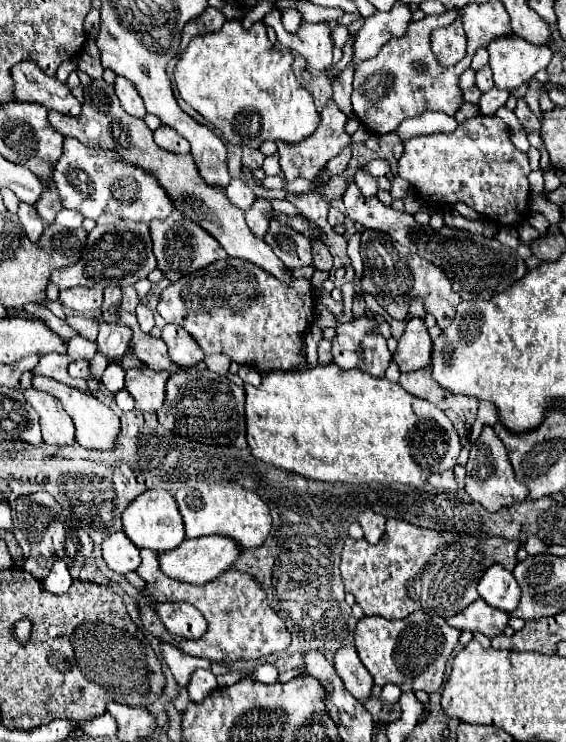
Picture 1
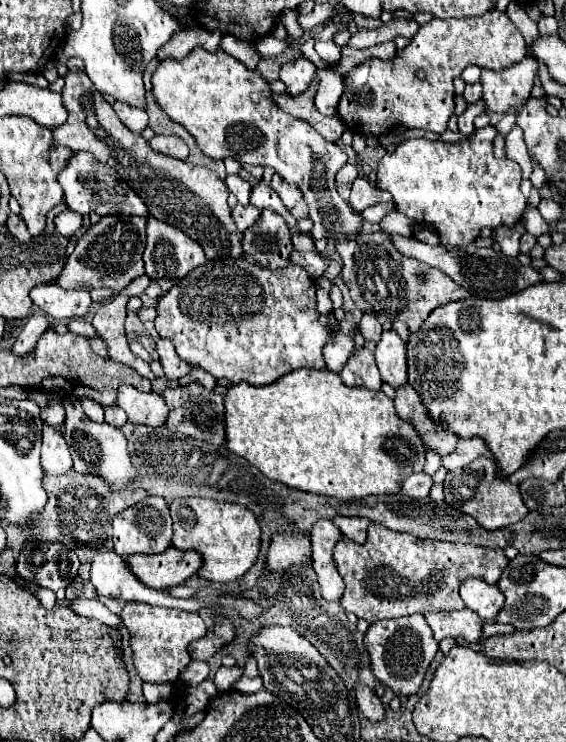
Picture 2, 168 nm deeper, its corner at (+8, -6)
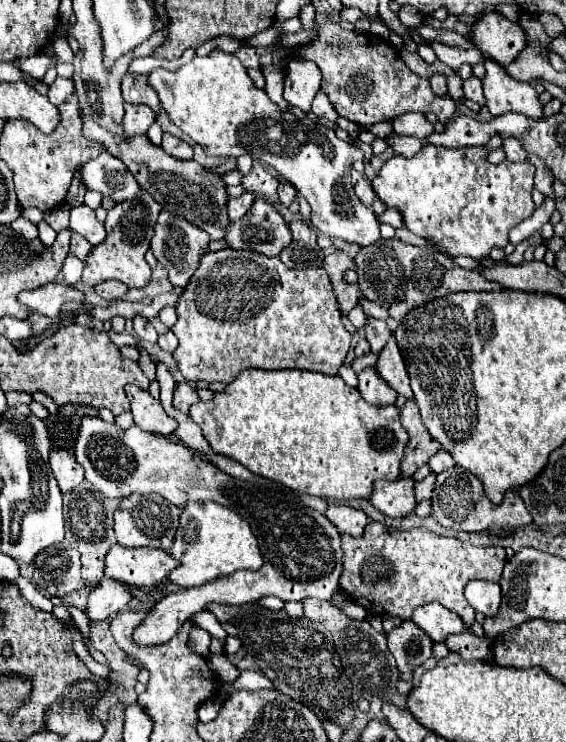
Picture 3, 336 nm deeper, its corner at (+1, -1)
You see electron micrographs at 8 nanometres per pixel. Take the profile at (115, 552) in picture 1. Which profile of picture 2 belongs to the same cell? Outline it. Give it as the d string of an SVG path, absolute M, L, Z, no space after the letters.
M101 551L93 557L91 583L95 585L95 591L105 597L121 597L129 601L179 607L187 611L195 611L197 607L201 607L191 599L175 599L169 597L165 591L149 589L135 577L135 573L129 569L125 559L119 557L115 551Z

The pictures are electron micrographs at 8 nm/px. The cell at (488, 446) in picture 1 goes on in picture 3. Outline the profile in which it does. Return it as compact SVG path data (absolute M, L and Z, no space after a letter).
M452 466L436 476L430 504L432 504L432 516L440 526L462 530L462 532L486 532L492 528L514 528L514 526L526 526L532 522L532 516L526 510L524 502L520 500L518 492L508 492L504 502L500 506L494 506L486 498L482 490L482 482L478 482L478 478L460 470L458 466Z

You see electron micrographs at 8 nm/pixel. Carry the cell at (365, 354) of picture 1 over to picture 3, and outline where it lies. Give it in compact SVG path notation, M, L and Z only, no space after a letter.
M366 368L364 372L360 372L358 380L362 398L366 398L366 402L370 402L372 406L390 406L396 402L398 394L394 394L394 390L390 390L390 386L386 386L386 382L382 382L378 374L374 374L374 368Z

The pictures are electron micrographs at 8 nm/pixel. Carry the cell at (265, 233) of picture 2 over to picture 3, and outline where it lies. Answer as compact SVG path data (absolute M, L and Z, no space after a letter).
M256 198L252 210L226 228L224 240L228 248L234 250L254 250L266 256L278 256L290 242L290 228L270 202Z

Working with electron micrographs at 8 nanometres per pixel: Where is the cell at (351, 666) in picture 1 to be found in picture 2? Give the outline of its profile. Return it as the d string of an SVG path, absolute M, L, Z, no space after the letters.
M357 683L357 685L353 687L353 691L355 691L355 701L357 701L359 711L361 711L367 719L371 719L371 721L383 721L385 709L383 709L381 701L377 699L377 695L375 695L367 685L363 685L363 683Z

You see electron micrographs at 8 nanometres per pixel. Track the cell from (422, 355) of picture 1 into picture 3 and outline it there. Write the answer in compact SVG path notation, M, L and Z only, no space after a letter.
M394 338L388 340L388 344L382 348L382 352L378 354L378 362L374 364L374 370L378 372L378 376L390 386L394 388L400 396L404 398L412 398L412 390L410 390L410 378L404 366L404 360L400 356L398 344L394 342Z

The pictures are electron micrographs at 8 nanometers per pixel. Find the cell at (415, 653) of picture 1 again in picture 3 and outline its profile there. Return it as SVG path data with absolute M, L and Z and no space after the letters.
M404 620L402 626L388 632L388 650L396 658L398 670L406 674L414 672L432 656L432 642L414 626L414 622Z

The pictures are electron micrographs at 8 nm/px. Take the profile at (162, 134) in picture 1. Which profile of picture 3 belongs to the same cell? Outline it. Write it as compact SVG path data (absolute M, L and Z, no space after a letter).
M164 134L162 150L166 150L166 154L170 154L178 160L192 160L192 146L172 134Z

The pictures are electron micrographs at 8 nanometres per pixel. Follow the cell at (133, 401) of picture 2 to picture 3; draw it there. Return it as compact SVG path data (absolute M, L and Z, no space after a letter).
M134 384L126 386L126 396L132 404L134 422L142 430L154 432L154 434L160 434L160 436L168 436L168 434L176 432L178 422L164 412L160 400L152 398L146 390L138 390L138 386L134 386Z

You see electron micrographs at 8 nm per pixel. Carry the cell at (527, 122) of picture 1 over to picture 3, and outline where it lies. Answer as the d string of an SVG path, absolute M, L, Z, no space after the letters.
M506 138L502 148L506 154L506 160L510 160L510 162L524 162L526 160L526 150L522 148L522 144L516 138Z

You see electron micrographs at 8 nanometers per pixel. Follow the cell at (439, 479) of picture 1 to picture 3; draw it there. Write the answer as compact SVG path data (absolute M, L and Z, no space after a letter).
M398 478L394 482L376 480L372 494L366 498L376 510L390 518L402 518L416 508L414 500L414 480Z

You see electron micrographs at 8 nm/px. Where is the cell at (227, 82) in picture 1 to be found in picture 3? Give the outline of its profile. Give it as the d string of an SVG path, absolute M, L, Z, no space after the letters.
M220 50L208 56L194 56L192 62L176 72L154 70L148 76L148 84L156 90L170 120L200 144L208 156L238 158L250 154L292 182L308 200L316 230L358 246L370 246L380 240L380 226L374 212L358 202L354 186L350 186L352 164L364 160L364 154L336 138L332 128L308 118L298 120L294 114L280 110L264 90L254 86L236 56Z

